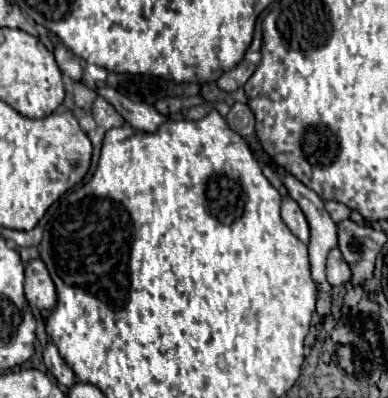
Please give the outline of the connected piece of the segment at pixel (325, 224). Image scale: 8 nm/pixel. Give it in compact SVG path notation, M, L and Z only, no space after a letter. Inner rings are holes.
M278 168L276 170L278 172L278 176L280 176L280 180L284 182L284 186L288 188L288 194L298 202L298 206L302 208L302 212L304 212L304 216L306 216L306 220L308 220L308 224L310 224L310 244L308 244L308 248L310 248L310 268L312 268L312 278L314 278L314 282L318 282L322 288L324 288L324 294L322 294L322 298L318 300L318 304L316 304L316 310L322 314L322 316L326 316L328 314L328 298L330 298L330 292L332 292L332 288L328 286L328 282L326 282L326 278L324 278L324 262L326 262L326 254L328 254L328 250L330 248L334 248L336 246L336 224L334 224L334 220L330 218L330 214L326 212L326 208L324 208L324 200L314 192L314 190L308 190L302 182L298 182L296 178L292 178L292 174L288 174L284 168Z

